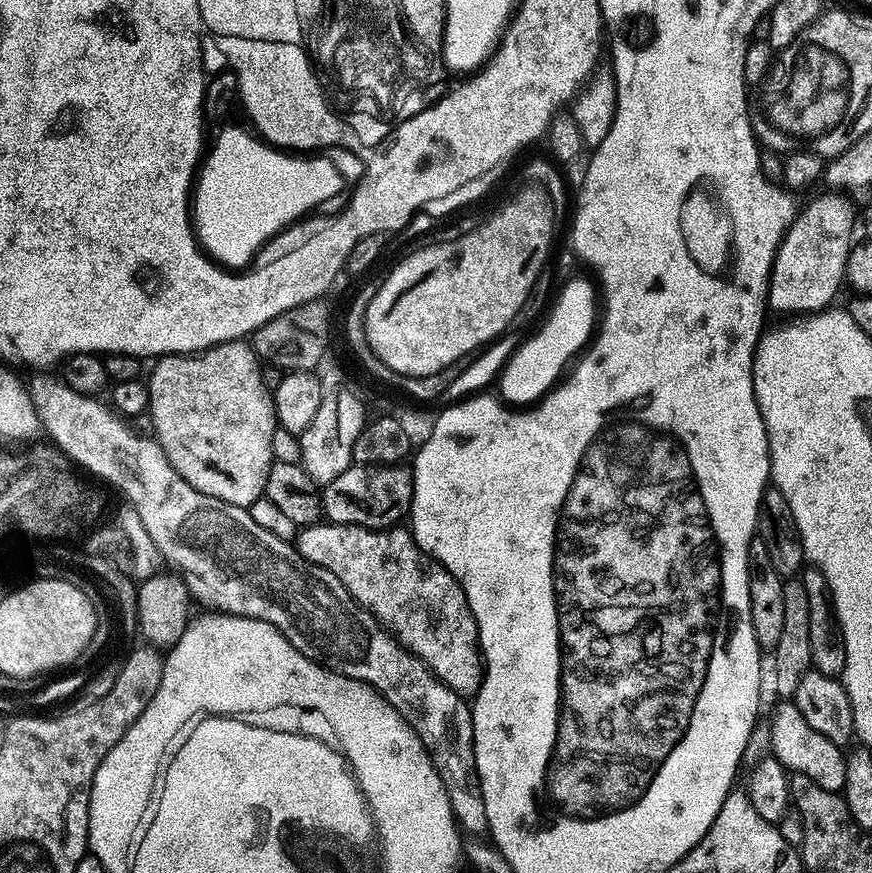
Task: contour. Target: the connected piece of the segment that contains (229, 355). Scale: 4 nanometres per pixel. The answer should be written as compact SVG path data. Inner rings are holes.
M243 339L228 340L195 354L161 356L153 364L156 365L152 373L146 376L146 412L152 416L154 439L162 446L170 466L174 466L194 490L249 509L256 499L264 496L266 478L274 463L272 435L278 427L272 397L260 377L262 364L256 353Z

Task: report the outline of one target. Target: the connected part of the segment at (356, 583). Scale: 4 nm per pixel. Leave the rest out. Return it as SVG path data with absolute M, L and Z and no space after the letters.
M317 522L301 527L297 531L294 539L294 547L297 553L306 562L310 562L314 566L322 566L326 570L330 570L330 574L334 574L334 578L338 578L338 582L342 582L342 586L346 586L348 593L359 602L364 609L373 616L387 631L391 632L405 648L409 648L413 654L423 664L426 664L430 671L437 676L446 686L450 686L453 690L462 697L475 697L476 691L480 688L480 682L483 679L482 657L478 649L478 641L476 639L476 623L474 622L474 614L470 610L470 606L466 602L466 594L462 590L460 583L442 567L440 563L432 559L427 552L424 552L416 545L416 539L412 537L411 531L407 527L393 526L385 528L383 531L374 529L359 528L354 524L331 524L329 522Z

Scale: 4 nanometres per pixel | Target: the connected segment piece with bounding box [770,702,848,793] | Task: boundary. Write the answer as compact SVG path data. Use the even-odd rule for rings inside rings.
M780 702L777 706L776 717L770 720L770 752L783 762L789 773L806 774L808 783L822 786L827 792L843 793L848 761L845 749L818 734L818 730L802 718L802 710L798 710L795 702Z

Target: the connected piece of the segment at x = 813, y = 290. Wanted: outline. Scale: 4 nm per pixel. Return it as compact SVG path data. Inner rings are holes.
M828 192L826 196L814 199L805 209L799 211L796 221L782 238L772 263L772 273L768 275L767 307L776 312L804 312L800 314L815 314L825 311L828 304L840 292L840 283L845 283L846 262L854 243L852 237L852 204L847 195Z

